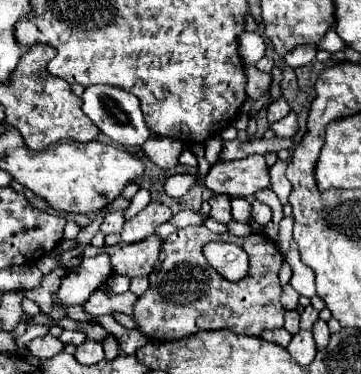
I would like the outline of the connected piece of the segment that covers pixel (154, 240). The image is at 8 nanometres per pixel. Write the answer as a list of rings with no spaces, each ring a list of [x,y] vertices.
[[[147,237],[145,241],[139,241],[137,245],[125,245],[117,243],[113,247],[105,247],[103,251],[111,257],[113,275],[125,275],[129,279],[133,277],[147,277],[159,257],[161,241],[159,237]]]

